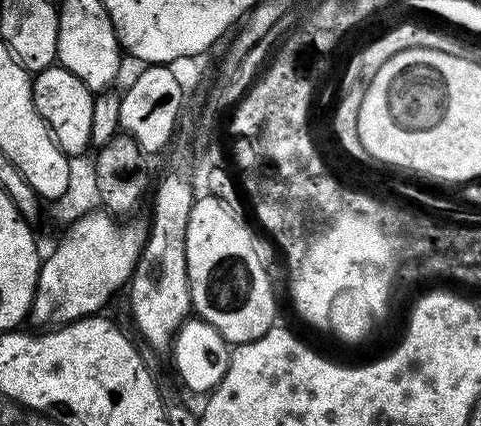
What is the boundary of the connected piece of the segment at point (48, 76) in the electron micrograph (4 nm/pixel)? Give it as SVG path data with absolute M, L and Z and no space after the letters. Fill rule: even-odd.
M62 67L43 69L32 80L31 94L35 110L47 124L48 131L51 132L62 153L74 155L74 153L83 153L89 149L97 97L81 79L77 79L68 69Z

